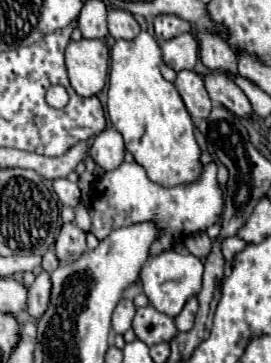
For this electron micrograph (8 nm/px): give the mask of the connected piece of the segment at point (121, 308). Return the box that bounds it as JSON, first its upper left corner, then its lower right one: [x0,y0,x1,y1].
[112,299,136,333]

